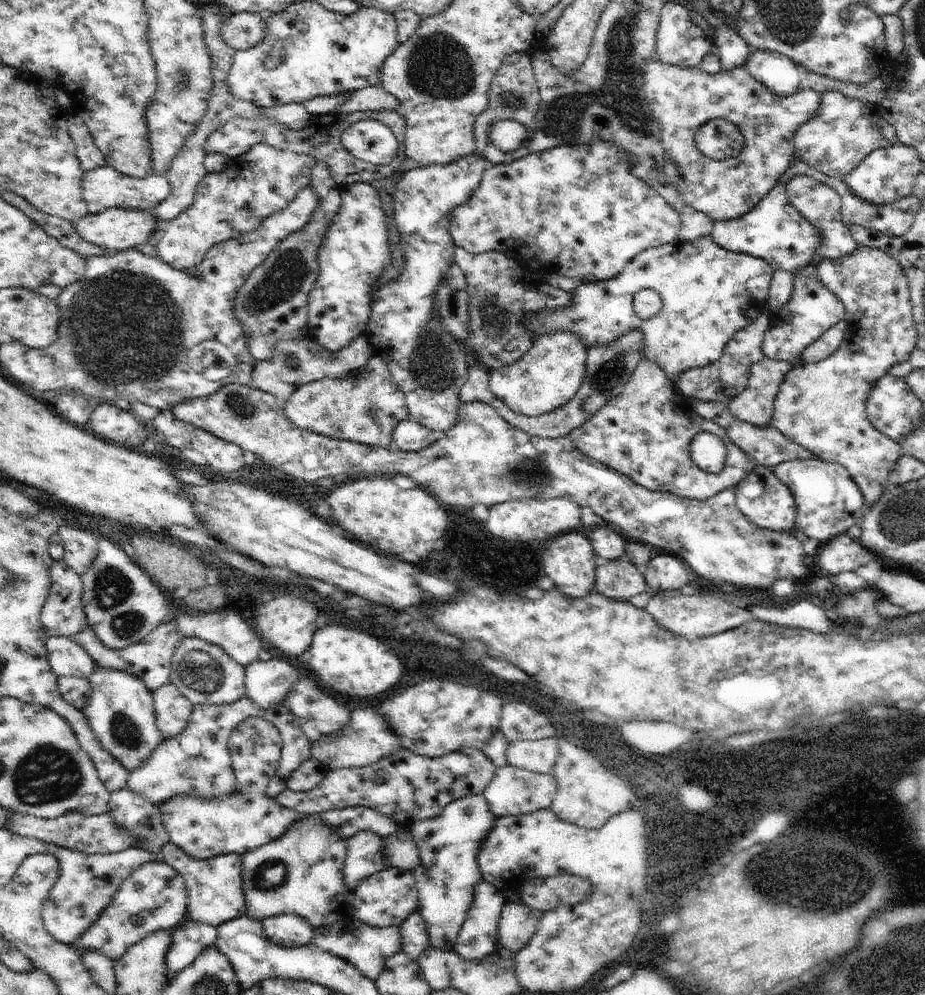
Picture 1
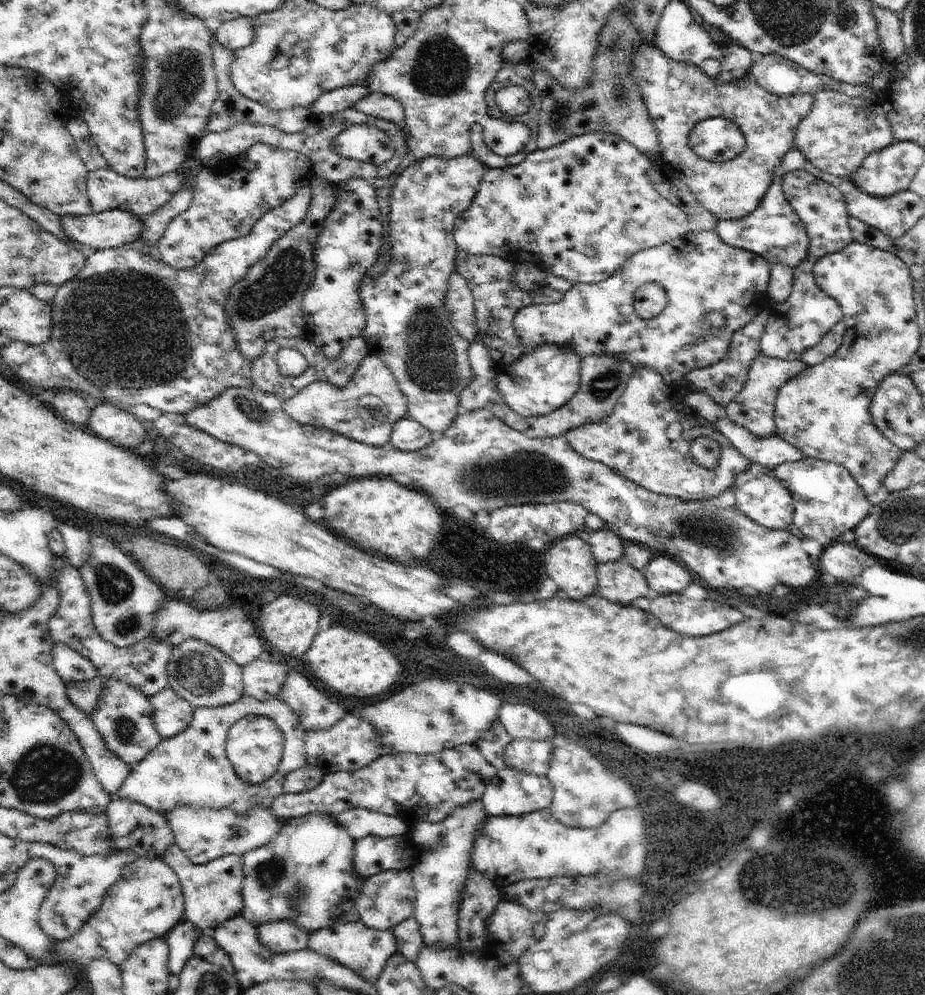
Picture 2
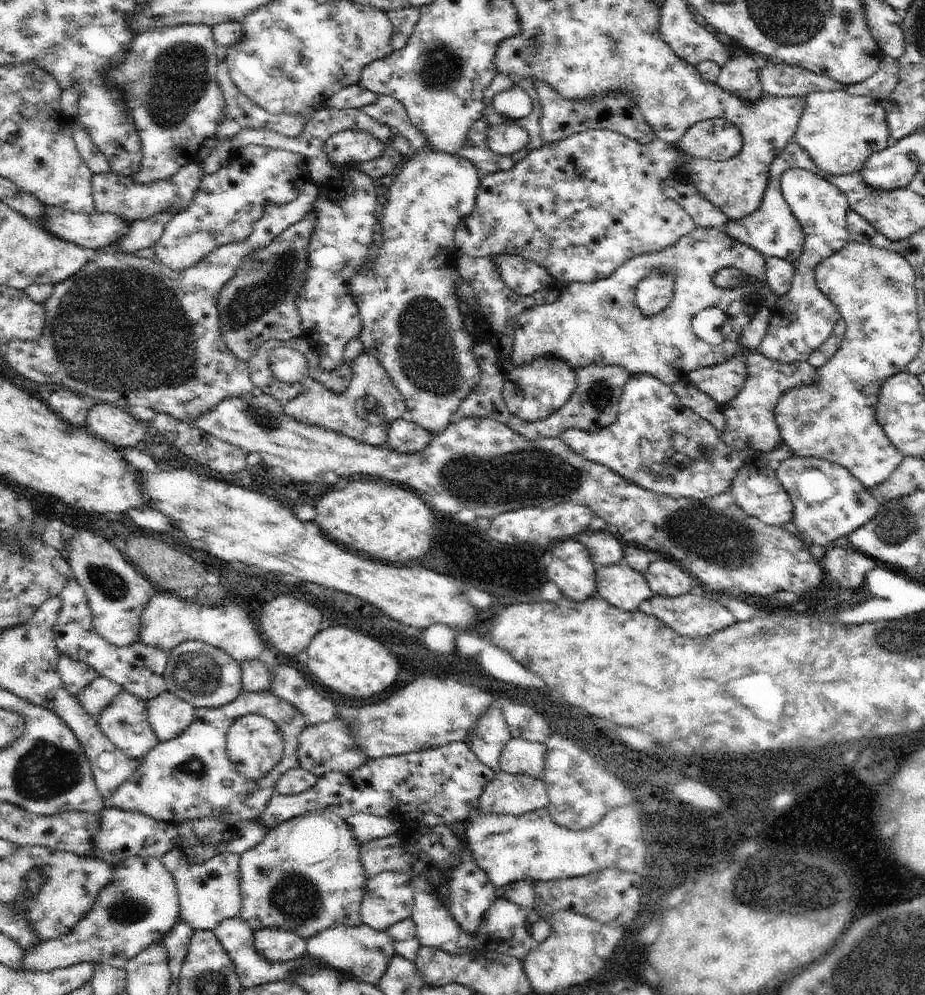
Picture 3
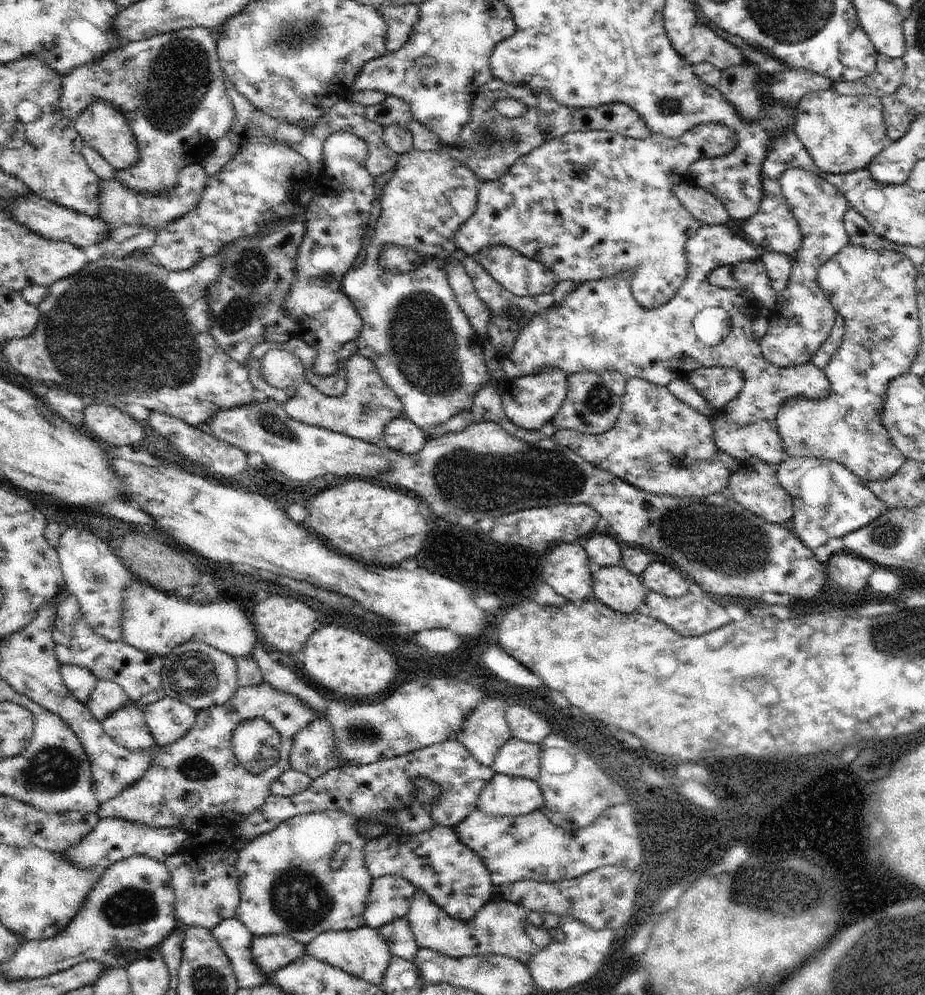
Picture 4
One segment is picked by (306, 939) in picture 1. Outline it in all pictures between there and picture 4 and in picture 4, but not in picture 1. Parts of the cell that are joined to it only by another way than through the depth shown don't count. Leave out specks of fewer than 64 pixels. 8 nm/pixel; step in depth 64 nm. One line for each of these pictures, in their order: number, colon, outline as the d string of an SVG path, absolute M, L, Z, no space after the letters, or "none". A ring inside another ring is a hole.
2: M269 922L257 928L257 938L271 954L291 954L307 948L309 932L291 922Z
3: M259 930L253 934L253 942L269 964L297 962L307 954L307 940L285 930Z
4: M253 936L251 958L261 974L273 976L277 970L301 958L305 946L287 936Z

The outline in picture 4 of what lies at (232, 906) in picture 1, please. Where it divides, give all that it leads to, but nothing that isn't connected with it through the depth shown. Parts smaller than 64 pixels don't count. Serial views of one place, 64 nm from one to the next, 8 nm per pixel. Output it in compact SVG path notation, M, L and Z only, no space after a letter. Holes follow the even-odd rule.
M217 850L209 854L201 854L193 858L191 854L175 854L165 862L171 872L171 886L175 890L175 914L179 924L187 926L201 926L213 930L219 922L233 918L239 906L239 874L237 864L239 852L237 850Z

